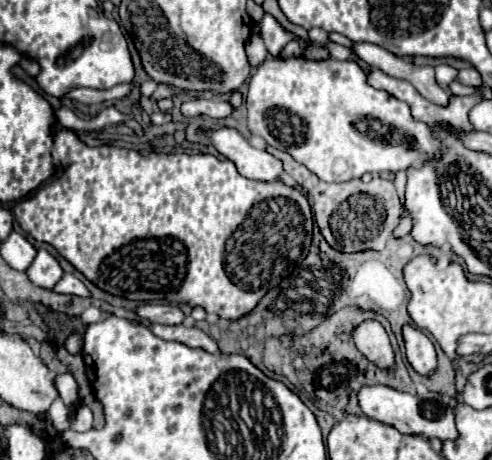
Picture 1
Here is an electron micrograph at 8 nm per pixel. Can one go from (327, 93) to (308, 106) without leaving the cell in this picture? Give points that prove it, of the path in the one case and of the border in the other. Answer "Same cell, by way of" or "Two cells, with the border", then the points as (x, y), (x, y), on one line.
Same cell, by way of (313, 112)

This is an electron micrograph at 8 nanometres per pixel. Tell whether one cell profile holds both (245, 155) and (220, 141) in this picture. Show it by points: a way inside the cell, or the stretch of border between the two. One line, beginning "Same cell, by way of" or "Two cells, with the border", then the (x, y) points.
Same cell, by way of (234, 142)

